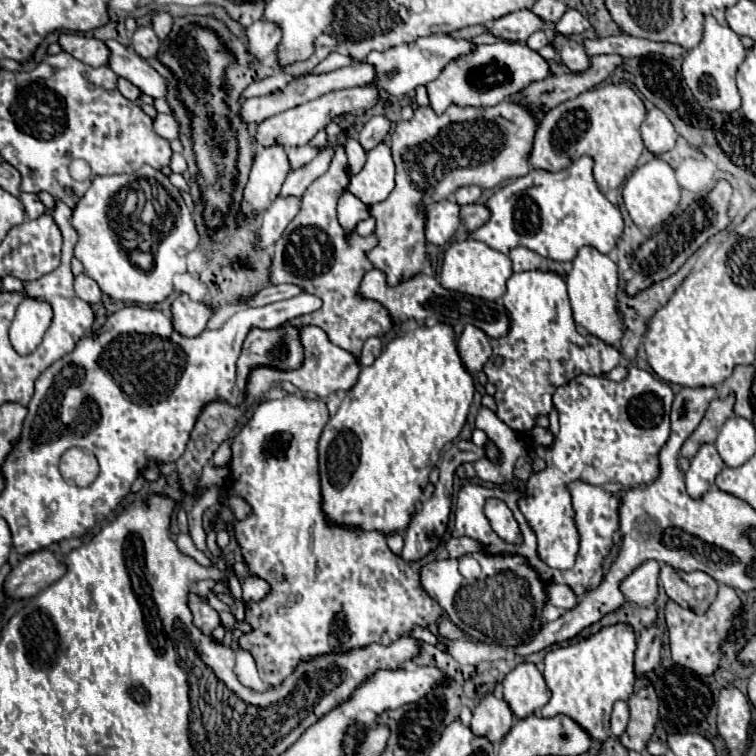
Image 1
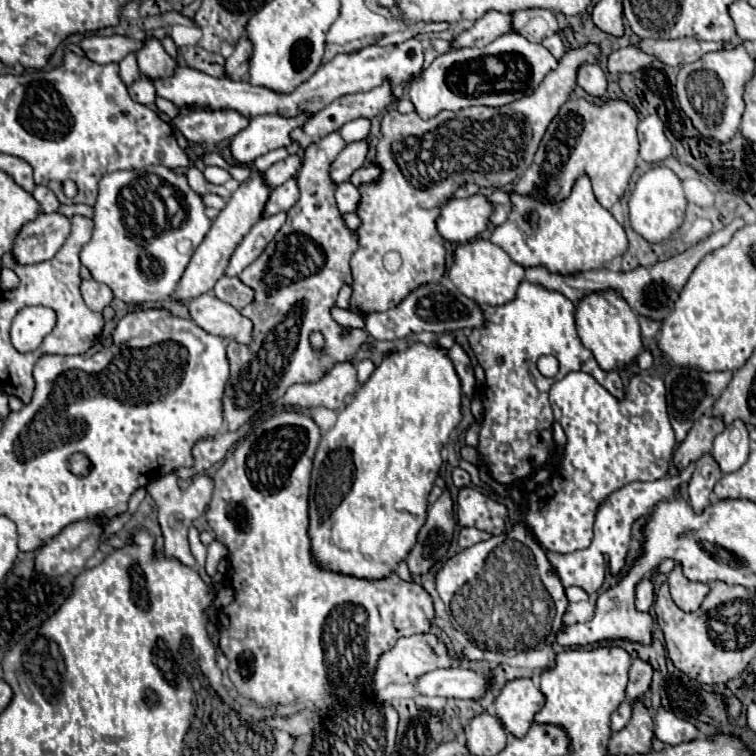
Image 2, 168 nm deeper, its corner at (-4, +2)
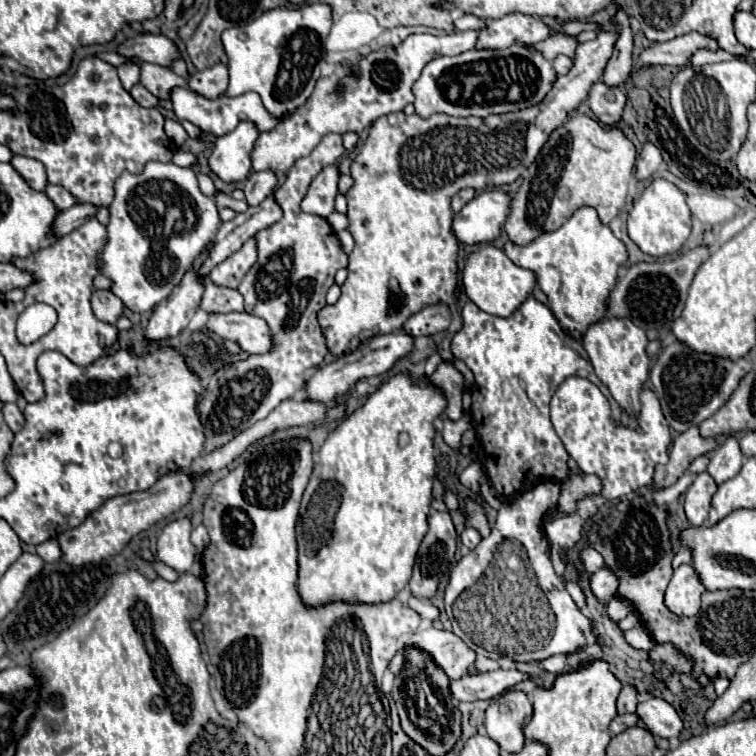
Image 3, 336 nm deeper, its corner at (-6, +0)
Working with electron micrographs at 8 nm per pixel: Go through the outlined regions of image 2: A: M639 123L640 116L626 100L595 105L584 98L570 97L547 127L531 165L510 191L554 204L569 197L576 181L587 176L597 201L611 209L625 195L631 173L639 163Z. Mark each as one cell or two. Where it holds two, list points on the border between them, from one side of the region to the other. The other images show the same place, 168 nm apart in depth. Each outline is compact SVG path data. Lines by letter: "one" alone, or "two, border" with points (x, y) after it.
A: one

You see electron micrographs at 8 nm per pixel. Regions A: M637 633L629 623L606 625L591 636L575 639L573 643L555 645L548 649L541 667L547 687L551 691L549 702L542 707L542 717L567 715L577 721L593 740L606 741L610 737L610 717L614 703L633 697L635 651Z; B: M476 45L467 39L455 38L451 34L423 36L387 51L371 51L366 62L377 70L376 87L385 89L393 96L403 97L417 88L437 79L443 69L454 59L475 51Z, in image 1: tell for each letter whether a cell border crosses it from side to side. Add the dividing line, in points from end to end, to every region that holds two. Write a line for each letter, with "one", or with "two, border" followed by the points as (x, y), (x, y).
A: one
B: one

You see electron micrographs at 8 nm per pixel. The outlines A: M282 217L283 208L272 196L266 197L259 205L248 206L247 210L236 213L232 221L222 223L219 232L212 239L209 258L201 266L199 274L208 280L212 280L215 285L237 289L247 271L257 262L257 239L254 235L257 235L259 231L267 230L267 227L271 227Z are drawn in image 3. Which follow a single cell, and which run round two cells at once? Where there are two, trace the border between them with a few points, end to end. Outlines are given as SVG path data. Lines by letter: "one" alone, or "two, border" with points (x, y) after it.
A: two, border (254, 236), (251, 236), (227, 258), (224, 258), (207, 274), (206, 278)

